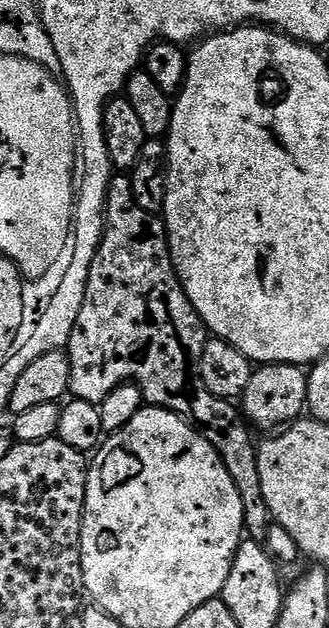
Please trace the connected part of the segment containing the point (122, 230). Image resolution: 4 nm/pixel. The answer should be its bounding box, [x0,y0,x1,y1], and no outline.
[67,174,271,541]

